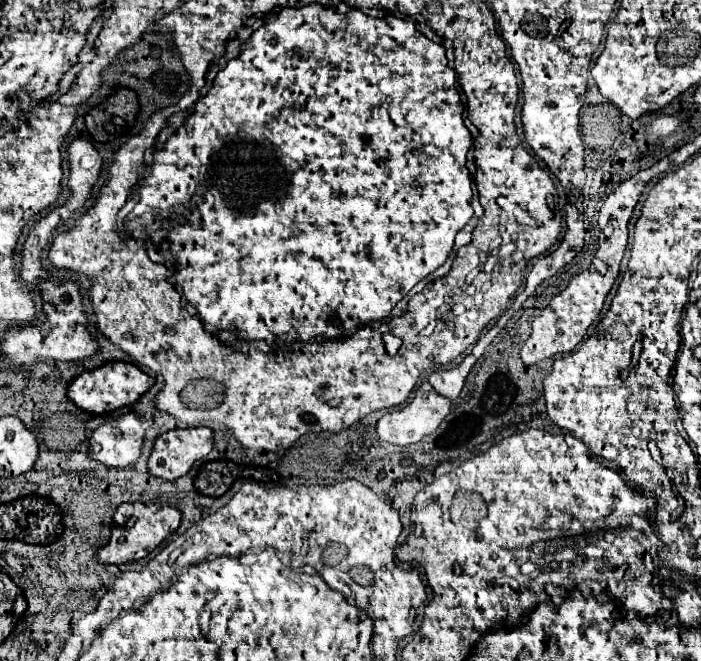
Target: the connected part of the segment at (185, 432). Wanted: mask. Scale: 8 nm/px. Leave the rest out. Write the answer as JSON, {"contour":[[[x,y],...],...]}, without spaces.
{"contour":[[[210,427],[176,429],[160,435],[148,459],[152,475],[174,481],[190,471],[190,467],[206,457],[214,447],[214,431]]]}

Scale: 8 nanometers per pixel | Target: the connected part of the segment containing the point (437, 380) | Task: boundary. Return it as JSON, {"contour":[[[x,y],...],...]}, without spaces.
{"contour":[[[468,355],[460,365],[452,367],[452,369],[444,369],[444,371],[434,371],[434,373],[430,373],[428,381],[430,381],[432,387],[434,387],[438,393],[442,393],[444,397],[456,399],[456,397],[460,395],[460,391],[462,391],[462,387],[464,387],[464,381],[466,381],[470,369],[474,367],[474,363],[476,363],[476,357]]]}

